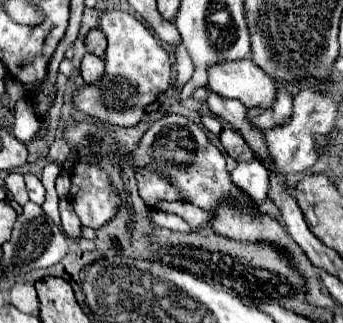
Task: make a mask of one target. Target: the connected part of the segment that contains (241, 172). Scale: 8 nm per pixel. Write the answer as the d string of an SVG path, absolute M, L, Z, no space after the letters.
M240 160L232 172L232 182L248 192L258 206L264 204L268 194L268 172L258 160Z

